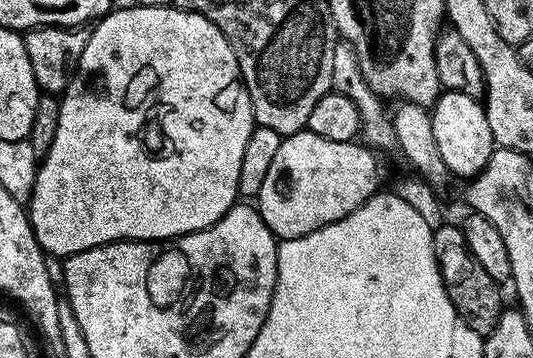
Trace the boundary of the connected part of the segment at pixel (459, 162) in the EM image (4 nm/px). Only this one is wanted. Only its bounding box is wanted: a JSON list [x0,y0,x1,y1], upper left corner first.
[431,91,495,177]

